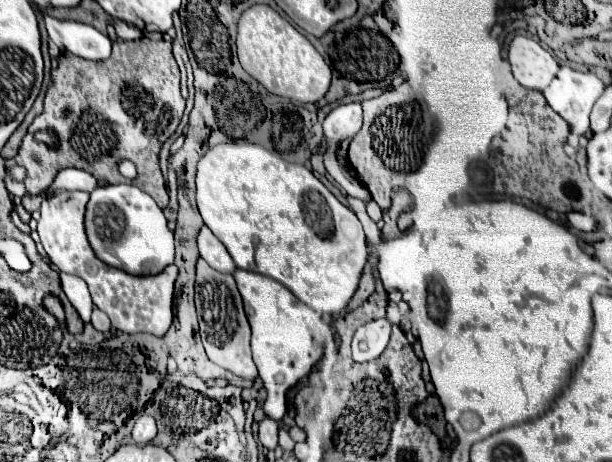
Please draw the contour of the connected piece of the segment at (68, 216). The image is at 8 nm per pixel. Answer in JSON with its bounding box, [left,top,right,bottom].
[37,191,177,337]

